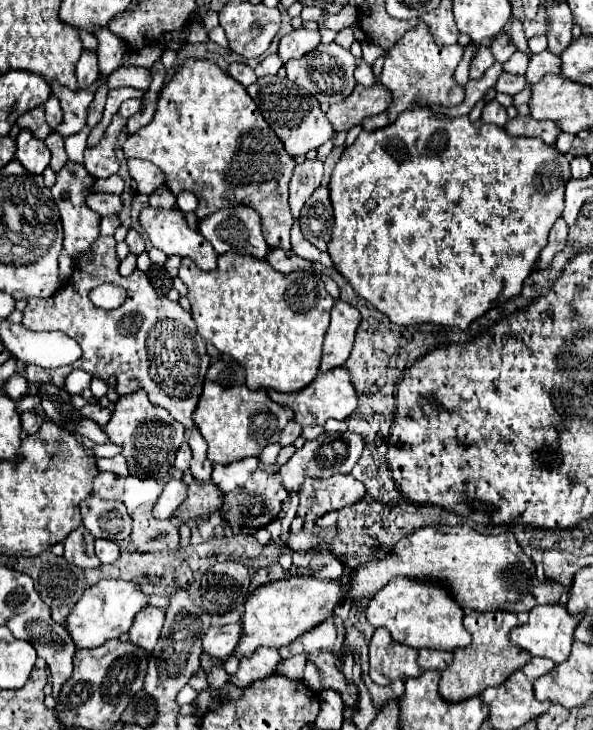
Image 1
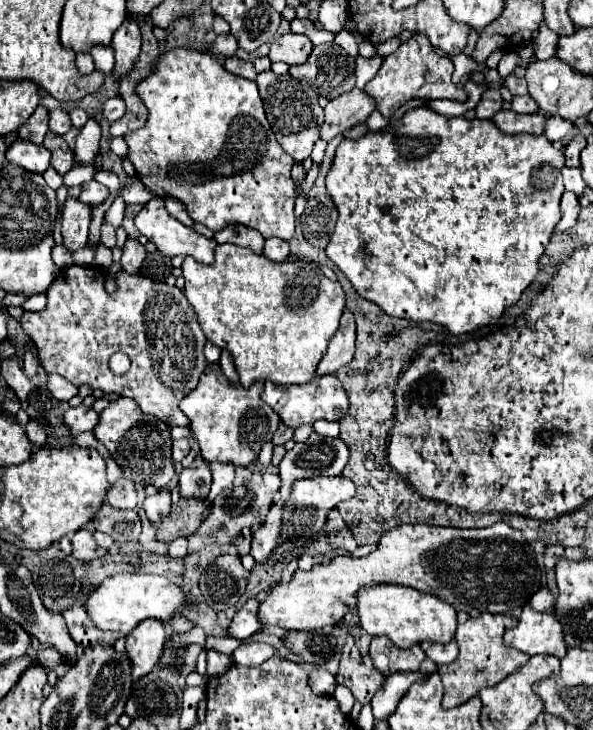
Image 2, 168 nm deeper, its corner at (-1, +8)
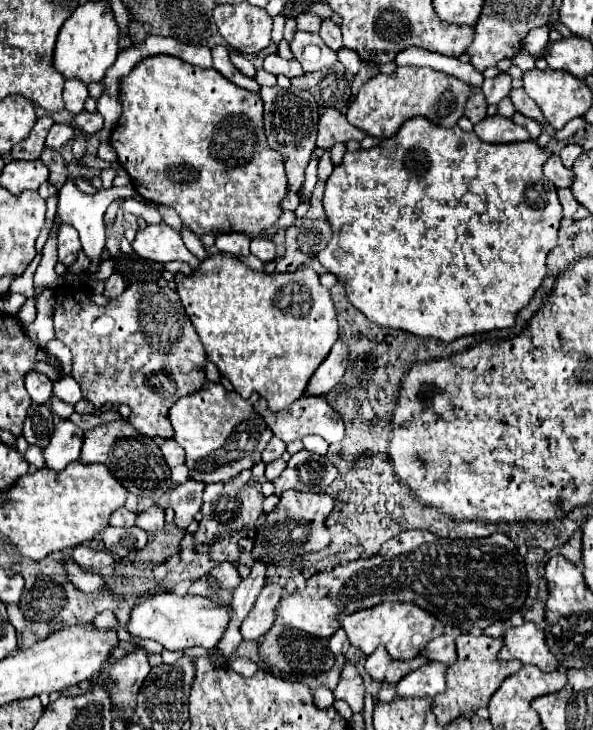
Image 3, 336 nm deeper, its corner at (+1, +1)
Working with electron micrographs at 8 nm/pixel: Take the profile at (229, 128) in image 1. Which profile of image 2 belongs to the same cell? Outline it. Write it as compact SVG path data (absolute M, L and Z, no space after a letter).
M176 47L176 49L170 49L168 53L160 55L156 71L136 87L136 93L144 101L144 105L148 107L148 121L146 121L146 125L142 129L128 133L128 149L130 149L128 159L134 163L138 179L154 195L158 195L158 197L174 197L174 199L182 201L186 205L188 215L192 217L192 221L198 221L198 223L210 227L212 231L220 231L226 223L242 223L242 225L248 225L252 229L260 231L266 239L268 237L280 237L284 241L290 241L294 237L294 227L296 227L296 219L294 219L294 185L292 185L292 179L290 179L290 169L294 165L294 159L288 153L284 153L284 149L278 145L278 141L276 141L276 137L274 137L274 133L270 129L270 123L268 123L268 119L264 115L262 99L258 95L258 89L256 89L254 81L238 77L238 75L226 71L224 65L210 53Z

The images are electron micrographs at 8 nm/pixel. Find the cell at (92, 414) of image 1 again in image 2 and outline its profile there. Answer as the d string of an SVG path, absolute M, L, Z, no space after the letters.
M86 405L70 407L64 413L64 423L70 427L72 435L80 435L82 431L94 429L94 425L98 423L98 413L92 407L86 407Z

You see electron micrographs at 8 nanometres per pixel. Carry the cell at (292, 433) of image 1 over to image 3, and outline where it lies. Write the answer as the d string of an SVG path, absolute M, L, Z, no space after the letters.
M274 436L274 438L268 442L266 450L262 452L262 460L264 460L266 464L270 464L272 460L278 460L284 452L286 452L286 444L284 444L280 438Z

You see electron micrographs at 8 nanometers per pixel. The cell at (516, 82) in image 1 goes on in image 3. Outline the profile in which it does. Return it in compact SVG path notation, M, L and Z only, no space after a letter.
M522 88L512 90L510 100L512 100L516 112L520 112L520 114L532 118L532 120L536 120L542 128L546 128L546 120L544 120L544 116L540 116L540 108L536 108L536 104L532 104L532 98Z

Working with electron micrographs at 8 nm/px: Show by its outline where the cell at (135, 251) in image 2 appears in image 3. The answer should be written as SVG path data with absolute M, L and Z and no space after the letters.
M112 274L106 284L104 284L104 296L114 300L114 296L120 296L126 288L126 282L124 282L124 276L122 274Z

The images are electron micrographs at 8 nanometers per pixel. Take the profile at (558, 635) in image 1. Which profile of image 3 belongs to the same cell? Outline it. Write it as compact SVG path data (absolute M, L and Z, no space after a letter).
M524 622L518 628L508 628L504 634L504 646L498 652L498 660L520 660L522 664L534 664L542 672L558 668L556 658L546 646L546 636L532 622Z

